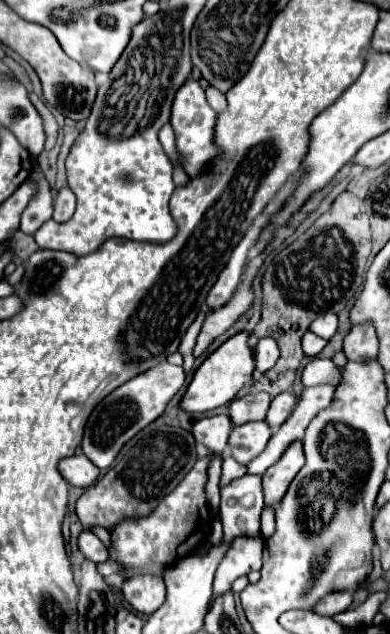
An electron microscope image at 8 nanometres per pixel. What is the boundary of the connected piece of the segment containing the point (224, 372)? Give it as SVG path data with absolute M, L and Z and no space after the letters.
M244 331L236 333L224 345L220 345L212 355L208 355L206 361L198 367L182 399L182 409L190 413L192 411L204 413L204 411L212 411L220 405L230 403L236 397L236 393L244 387L244 383L252 381L254 369L256 369L256 363L254 363L254 345L250 343L250 333L244 333Z

